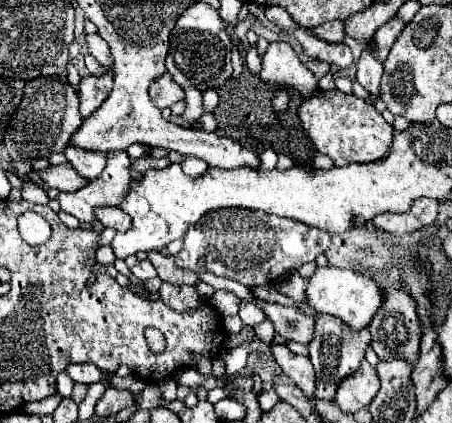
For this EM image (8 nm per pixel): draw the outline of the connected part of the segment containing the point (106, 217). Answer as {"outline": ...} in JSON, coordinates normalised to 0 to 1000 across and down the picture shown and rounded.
{"outline":[[[217,492],[212,511],[230,534],[252,539],[257,548],[279,548],[292,534],[288,511],[279,501],[270,501],[265,492]]]}

